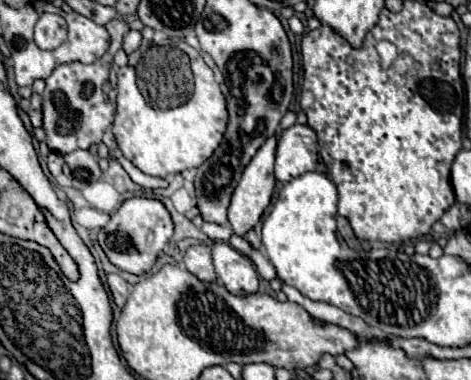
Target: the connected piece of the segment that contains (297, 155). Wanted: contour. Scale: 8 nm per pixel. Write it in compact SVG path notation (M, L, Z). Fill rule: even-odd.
M293 124L283 130L277 144L277 160L275 160L275 178L281 182L289 182L305 172L315 170L319 158L317 134L307 124Z

